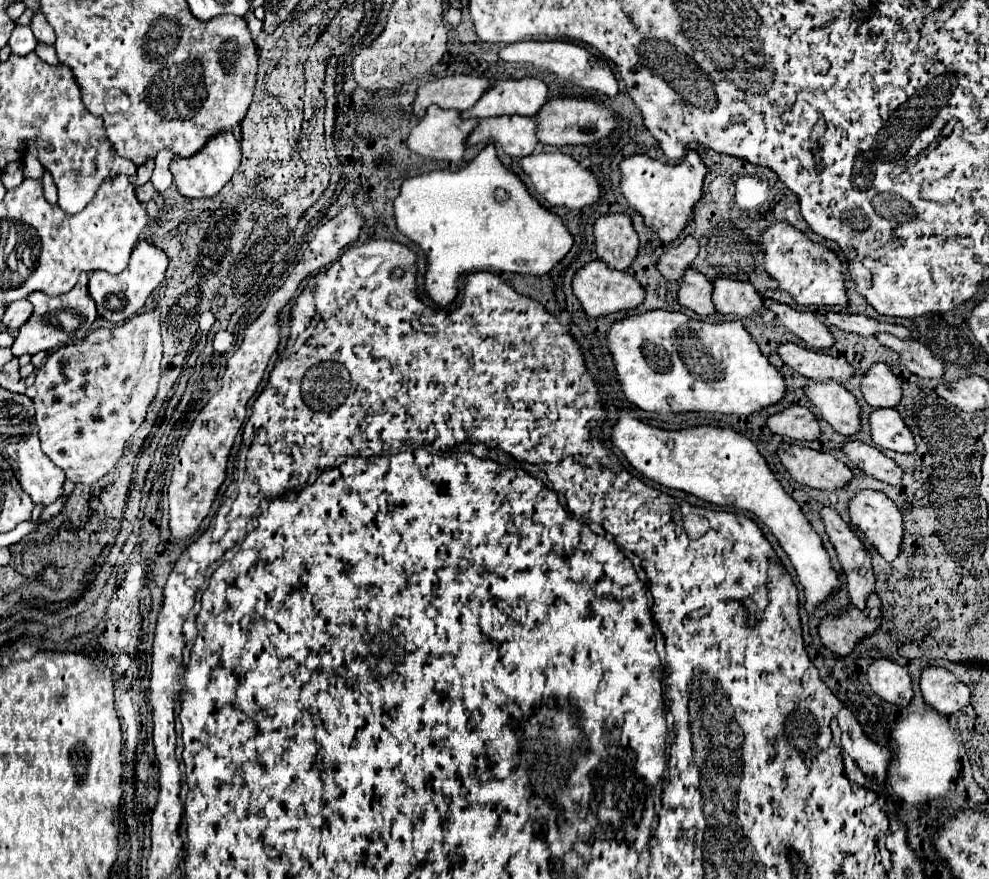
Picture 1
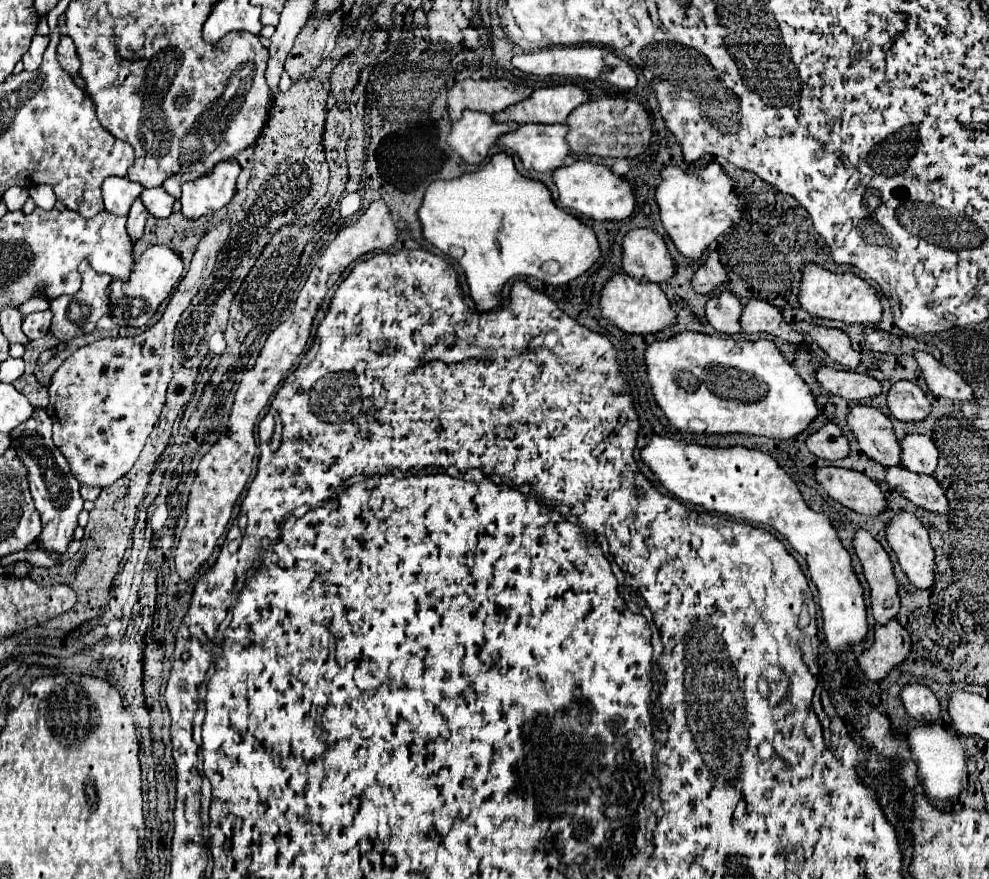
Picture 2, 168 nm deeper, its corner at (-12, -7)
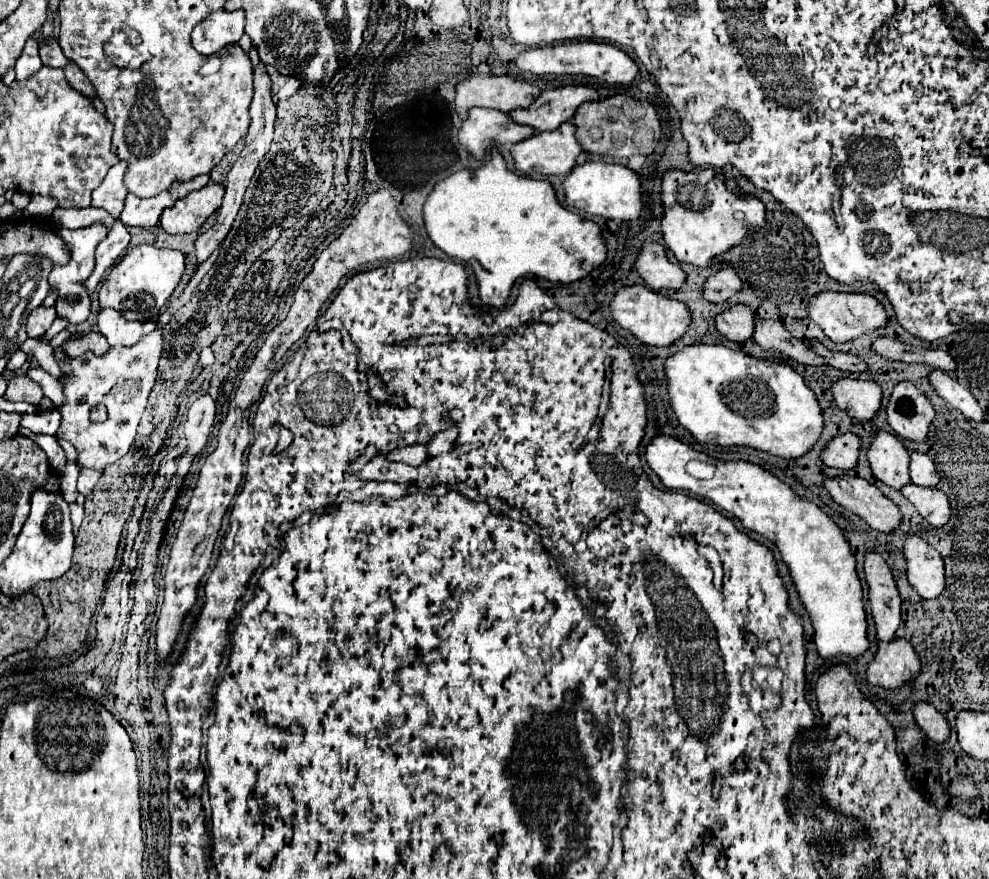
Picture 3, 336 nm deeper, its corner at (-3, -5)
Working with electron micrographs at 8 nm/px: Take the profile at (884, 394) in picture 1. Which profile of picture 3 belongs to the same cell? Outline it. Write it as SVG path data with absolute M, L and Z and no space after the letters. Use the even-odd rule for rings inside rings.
M900 381L886 405L888 425L896 435L910 441L924 441L934 419L934 407L926 395L912 383Z

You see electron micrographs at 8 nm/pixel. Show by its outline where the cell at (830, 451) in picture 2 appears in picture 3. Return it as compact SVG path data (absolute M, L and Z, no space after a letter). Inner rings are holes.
M840 433L828 441L820 453L820 459L828 467L852 469L858 459L858 447L860 439L854 433Z

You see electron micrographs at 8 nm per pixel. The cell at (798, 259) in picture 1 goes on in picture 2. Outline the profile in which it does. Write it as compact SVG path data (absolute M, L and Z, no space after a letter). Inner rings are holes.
M809 263L803 271L803 283L799 291L799 303L801 307L817 317L817 319L833 319L833 321L843 321L843 323L859 323L865 327L873 327L881 321L881 301L877 297L877 291L863 281L861 277L853 273L831 273L819 265Z

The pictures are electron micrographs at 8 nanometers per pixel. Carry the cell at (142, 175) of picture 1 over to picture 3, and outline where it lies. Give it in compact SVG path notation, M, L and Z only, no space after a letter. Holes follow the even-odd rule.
M116 219L114 225L110 227L106 239L96 249L96 269L90 275L90 279L86 281L86 287L90 289L90 293L102 281L104 273L122 257L122 253L126 251L128 243L130 243L130 233L128 233L126 225L120 219Z

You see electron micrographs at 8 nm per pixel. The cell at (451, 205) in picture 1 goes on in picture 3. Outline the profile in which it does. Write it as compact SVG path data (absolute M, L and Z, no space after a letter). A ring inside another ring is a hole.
M492 149L488 163L476 169L460 169L450 177L438 181L424 203L424 225L432 243L448 257L468 263L474 269L478 295L482 303L502 307L510 295L512 283L526 275L544 277L554 283L572 283L586 277L592 269L602 265L606 259L606 243L600 227L582 219L578 213L564 209L550 185L550 181L518 177L508 171L502 155Z

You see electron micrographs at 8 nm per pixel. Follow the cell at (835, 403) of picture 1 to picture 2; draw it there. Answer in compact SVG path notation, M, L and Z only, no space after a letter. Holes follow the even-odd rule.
M857 405L849 411L847 423L855 433L861 451L881 467L903 467L899 439L893 433L891 421L875 407Z

